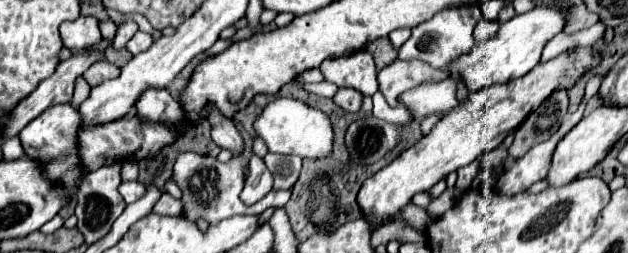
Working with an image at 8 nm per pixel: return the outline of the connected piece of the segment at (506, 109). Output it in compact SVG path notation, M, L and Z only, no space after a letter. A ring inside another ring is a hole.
M576 48L574 52L564 52L548 62L540 62L536 68L532 68L532 72L518 80L472 92L466 102L460 102L460 106L452 108L452 112L446 112L430 134L422 136L394 162L364 182L358 192L358 204L364 210L364 216L372 218L374 222L380 222L382 218L388 220L392 214L396 216L414 194L430 190L450 172L474 162L486 152L486 146L488 150L500 146L502 140L514 132L520 122L524 122L524 118L532 114L536 106L540 106L540 102L544 102L544 98L556 90L568 90L576 86L578 80L584 74L596 70L598 64L600 58L592 48Z

